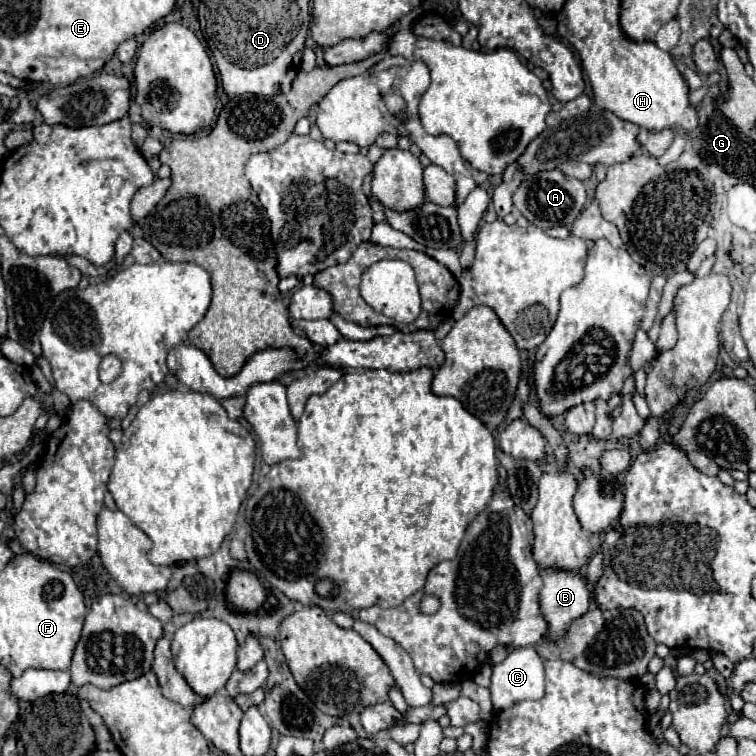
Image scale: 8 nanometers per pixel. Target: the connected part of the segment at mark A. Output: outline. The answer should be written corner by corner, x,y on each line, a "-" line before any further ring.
560,170
550,172
538,172
528,176
514,194
514,206
528,218
528,222
536,224
538,228
554,228
554,226
566,226
570,228
576,216
582,212
582,206
586,202
586,188
580,180
570,178
562,174

